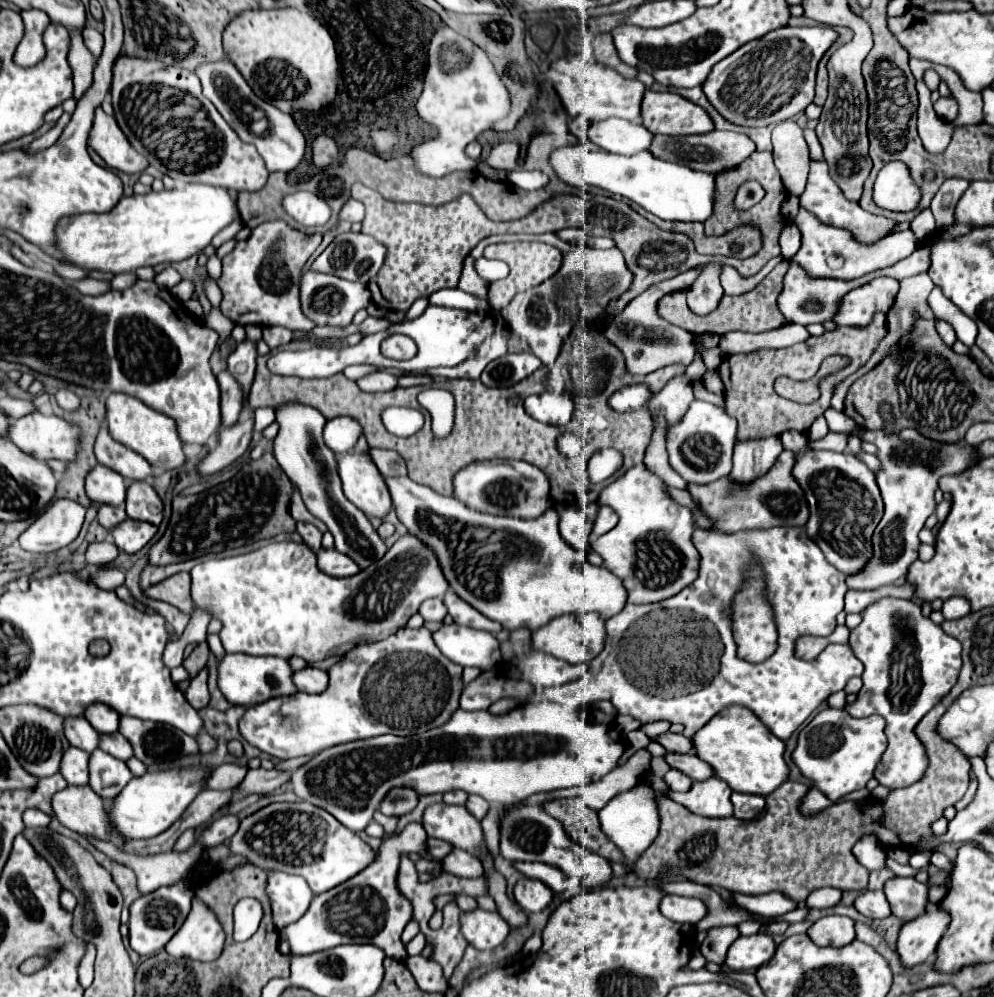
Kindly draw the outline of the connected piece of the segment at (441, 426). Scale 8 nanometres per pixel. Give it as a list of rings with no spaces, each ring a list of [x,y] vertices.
[[[428,388],[420,392],[418,402],[432,416],[432,432],[436,438],[446,438],[454,426],[454,398],[448,390]]]

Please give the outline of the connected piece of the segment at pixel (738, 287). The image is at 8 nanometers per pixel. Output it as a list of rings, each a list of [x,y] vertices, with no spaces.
[[[778,256],[778,258],[774,258],[774,260],[770,260],[756,276],[750,276],[750,278],[744,278],[744,276],[740,276],[734,268],[730,268],[730,266],[722,266],[722,272],[720,272],[720,282],[722,282],[722,288],[724,288],[724,292],[728,294],[728,296],[732,296],[732,294],[744,294],[744,292],[750,292],[752,288],[756,288],[758,286],[758,282],[774,268],[774,264],[776,262],[780,262],[782,258]]]

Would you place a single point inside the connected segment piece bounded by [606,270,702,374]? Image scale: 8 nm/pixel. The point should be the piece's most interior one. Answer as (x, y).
(649, 342)

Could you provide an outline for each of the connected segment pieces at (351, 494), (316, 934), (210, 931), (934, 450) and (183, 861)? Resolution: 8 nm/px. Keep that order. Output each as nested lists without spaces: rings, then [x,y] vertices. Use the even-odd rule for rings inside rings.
[[[350,450],[344,456],[338,456],[338,476],[346,498],[366,516],[382,518],[388,514],[392,498],[370,452]]]
[[[412,822],[402,830],[402,834],[392,836],[380,844],[376,852],[376,862],[368,864],[362,872],[342,882],[340,886],[334,886],[332,890],[314,896],[308,912],[300,920],[292,922],[282,930],[282,938],[290,944],[292,954],[308,956],[342,944],[376,944],[386,952],[388,958],[406,960],[408,954],[400,942],[400,934],[404,926],[410,922],[413,911],[410,902],[396,890],[398,856],[402,852],[406,854],[415,852],[429,861],[441,864],[441,860],[427,853],[426,840],[428,840],[428,834],[424,832],[424,828],[418,822]]]
[[[194,898],[192,910],[184,922],[184,926],[172,936],[168,942],[166,952],[174,958],[190,958],[200,962],[212,962],[222,952],[225,934],[216,920],[216,916],[198,900]]]
[[[876,430],[876,440],[868,442],[878,446],[882,470],[876,474],[876,482],[880,486],[886,512],[872,536],[872,558],[860,572],[846,576],[848,588],[854,590],[880,588],[906,576],[910,564],[918,560],[918,532],[924,528],[928,516],[932,516],[936,510],[934,492],[938,488],[938,478],[944,474],[958,474],[960,470],[966,470],[966,466],[978,462],[976,454],[972,454],[972,446],[948,446],[932,442],[916,430],[902,430],[898,436],[888,436],[884,430]]]
[[[94,842],[94,846],[104,852],[108,858],[130,866],[138,876],[138,890],[140,894],[150,894],[164,884],[174,884],[188,876],[194,860],[204,852],[200,846],[192,846],[188,852],[176,854],[156,854],[156,856],[134,856],[134,854],[120,854],[112,842]]]

